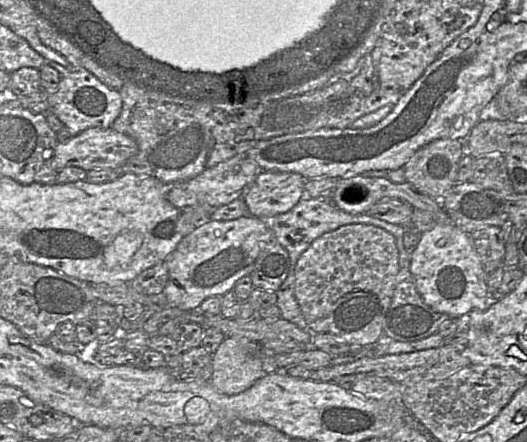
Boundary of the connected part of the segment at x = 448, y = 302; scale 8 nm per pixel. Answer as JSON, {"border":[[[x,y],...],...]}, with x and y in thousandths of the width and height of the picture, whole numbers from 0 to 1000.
{"border":[[[829,502],[795,532],[776,609],[793,663],[825,706],[873,717],[898,701],[918,704],[930,690],[917,597],[890,532],[856,502]]]}

